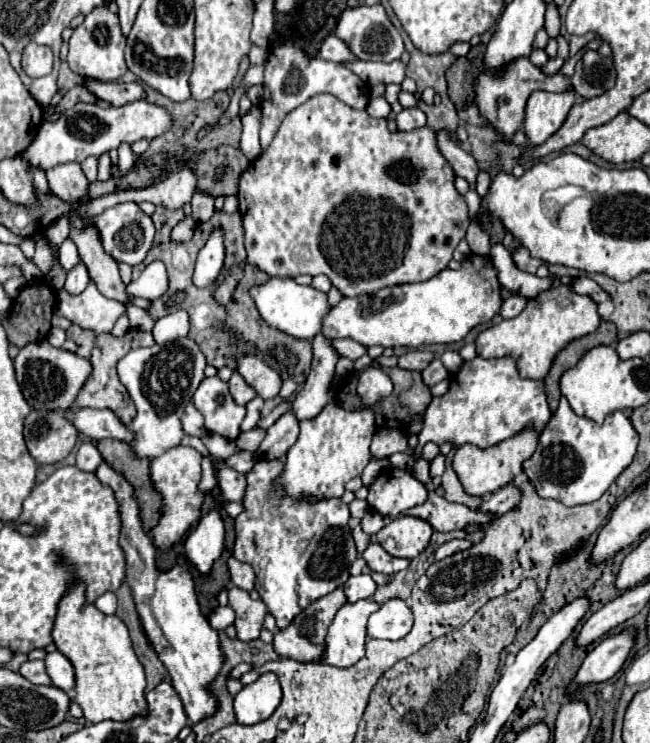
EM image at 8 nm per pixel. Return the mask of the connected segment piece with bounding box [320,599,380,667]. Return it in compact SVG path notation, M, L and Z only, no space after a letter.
M372 599L346 603L338 609L324 643L320 661L334 667L352 667L364 657L366 623L380 605Z

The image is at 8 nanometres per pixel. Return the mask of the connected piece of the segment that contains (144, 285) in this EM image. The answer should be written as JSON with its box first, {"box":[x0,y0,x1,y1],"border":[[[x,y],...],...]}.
{"box":[126,261,168,299],"border":[[[162,261],[150,263],[142,275],[136,281],[130,281],[126,285],[126,293],[132,297],[144,297],[144,299],[158,299],[166,293],[168,281],[166,281],[166,267]]]}

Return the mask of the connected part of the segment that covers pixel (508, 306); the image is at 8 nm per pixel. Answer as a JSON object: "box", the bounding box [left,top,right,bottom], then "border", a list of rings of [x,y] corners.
{"box":[500,297,526,319],"border":[[[508,297],[504,303],[502,303],[502,309],[500,309],[500,315],[502,315],[502,319],[506,319],[506,317],[516,317],[522,309],[524,309],[524,305],[526,305],[526,299],[524,297]]]}

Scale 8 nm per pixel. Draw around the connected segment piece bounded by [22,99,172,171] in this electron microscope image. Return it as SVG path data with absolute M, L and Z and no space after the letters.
M134 101L126 103L122 107L98 107L90 103L76 103L68 111L64 111L56 121L44 121L40 125L40 131L36 133L36 139L32 145L22 153L22 159L28 163L28 167L36 169L52 169L62 163L82 163L86 157L94 155L100 157L102 153L108 153L110 149L120 147L120 143L134 143L138 139L152 141L154 137L162 135L166 129L170 129L172 119L166 109L152 105L148 101Z

